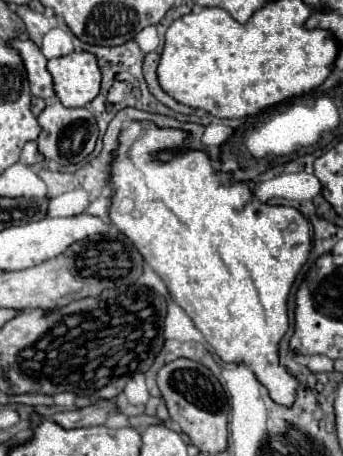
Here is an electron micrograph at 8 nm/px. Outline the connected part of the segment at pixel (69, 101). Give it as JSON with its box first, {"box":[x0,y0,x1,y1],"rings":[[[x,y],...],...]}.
{"box":[47,53,101,107],"rings":[[[69,53],[47,63],[57,99],[65,107],[85,107],[99,95],[101,69],[93,53]]]}

